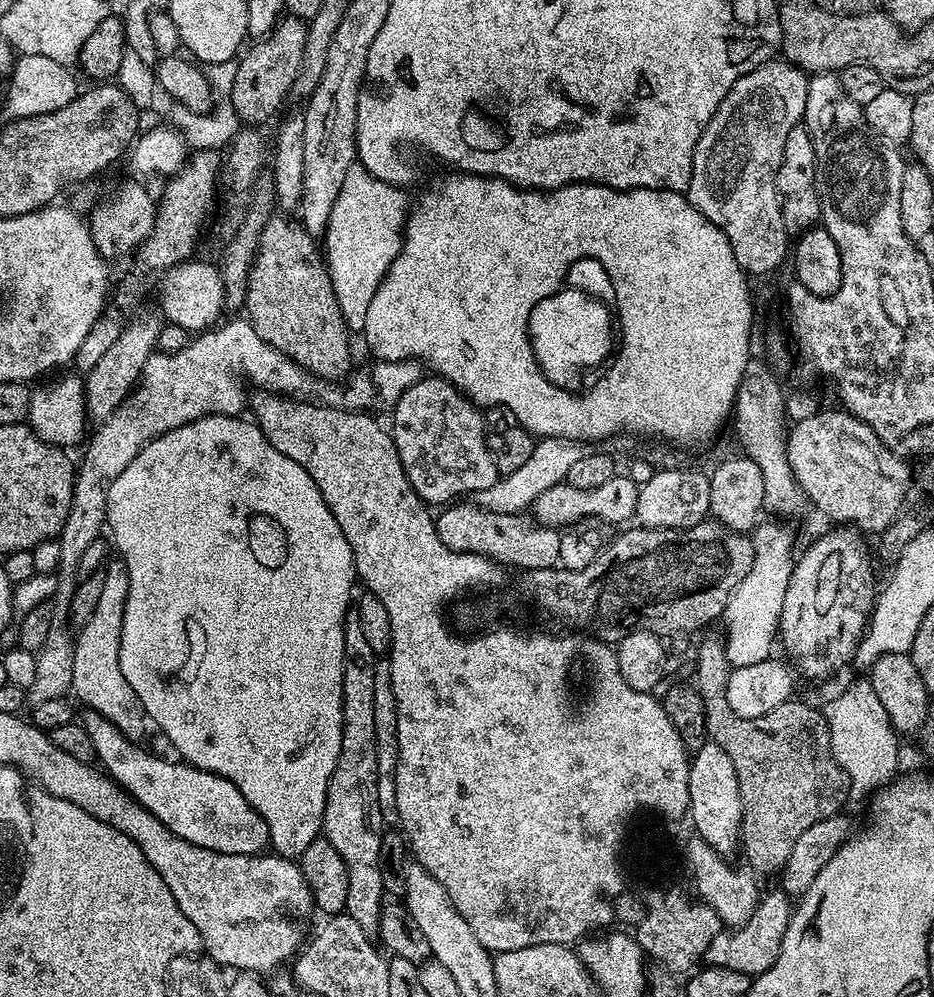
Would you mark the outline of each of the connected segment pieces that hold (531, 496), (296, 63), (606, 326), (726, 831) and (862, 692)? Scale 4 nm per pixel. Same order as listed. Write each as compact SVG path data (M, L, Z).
M546 436L537 439L534 454L530 454L529 461L513 474L501 476L494 486L474 494L475 503L488 512L523 513L535 503L538 494L548 490L550 486L565 483L570 470L576 463L582 462L586 455L585 445L579 440L562 438L561 436Z
M285 15L277 22L276 28L269 36L257 39L253 43L256 45L252 49L249 47L239 57L230 103L233 108L231 111L233 113L236 111L244 122L252 126L260 126L263 120L270 119L272 115L275 117L281 111L280 103L290 96L292 84L296 81L302 62L302 50L306 50L307 33L307 23L301 17Z
M552 288L552 292L542 293L528 308L524 340L528 340L528 352L533 352L534 370L540 371L546 382L554 383L557 391L582 402L609 377L624 355L624 322L616 316L622 309L614 302L594 300L572 290Z
M705 742L701 748L691 753L688 766L688 816L696 827L695 835L708 843L716 852L729 854L741 847L740 822L744 811L740 805L738 778L734 774L734 762L730 762L730 754L722 750L722 746Z
M871 679L856 680L844 688L826 707L832 753L848 775L848 795L853 801L871 797L892 783L900 764L900 744L896 727L886 714L886 706L874 694Z

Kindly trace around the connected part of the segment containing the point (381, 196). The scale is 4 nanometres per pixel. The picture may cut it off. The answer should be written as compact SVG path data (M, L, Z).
M359 162L352 164L350 170L346 170L346 182L342 182L342 190L338 190L338 198L330 210L330 222L322 237L322 255L328 266L334 294L338 298L340 313L349 329L363 329L370 298L374 298L378 286L384 281L388 267L400 253L400 245L404 242L404 230L410 215L410 200L408 204L408 196L404 192L407 191L403 187L374 178Z

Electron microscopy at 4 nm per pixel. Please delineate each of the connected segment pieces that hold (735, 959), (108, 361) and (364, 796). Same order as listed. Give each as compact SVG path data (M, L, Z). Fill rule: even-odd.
M782 890L765 891L760 898L756 912L740 928L721 930L706 946L703 963L713 968L738 970L753 978L760 976L771 966L774 958L778 958L778 950L782 946L782 938L786 934L790 915L790 897Z
M155 311L153 312L148 312L145 316L140 317L137 315L131 319L122 330L118 342L114 342L114 346L110 346L110 350L106 350L106 355L94 365L94 370L90 370L83 377L87 415L93 421L104 420L128 398L140 379L141 370L146 366L146 358L150 358L150 354L157 351L156 344L162 320Z
M356 614L344 620L344 653L342 654L342 750L328 783L322 834L342 854L350 886L344 912L362 930L379 933L380 915L386 903L382 886L380 851L386 831L378 800L378 754L374 724L374 678L378 653L368 641L368 632Z

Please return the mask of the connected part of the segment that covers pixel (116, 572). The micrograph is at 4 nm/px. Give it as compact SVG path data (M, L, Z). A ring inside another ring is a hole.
M119 558L109 559L103 573L98 606L94 609L94 614L90 614L90 622L83 624L74 636L76 645L71 691L74 696L76 692L77 698L85 704L85 709L102 714L102 718L110 718L110 722L118 726L127 740L140 742L150 729L150 721L130 682L126 682L126 674L122 674L120 665L122 618L126 614L126 598L130 594L130 574Z

